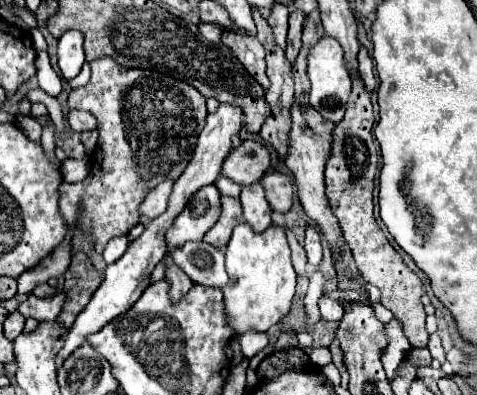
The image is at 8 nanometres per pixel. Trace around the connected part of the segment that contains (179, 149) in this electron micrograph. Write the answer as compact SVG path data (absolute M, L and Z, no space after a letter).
M99 57L91 61L91 79L85 87L73 89L69 93L69 109L79 109L87 111L97 119L97 133L99 141L95 151L89 157L89 175L81 183L67 183L63 181L59 185L59 211L63 215L63 221L67 225L67 235L65 239L55 247L51 255L39 261L33 269L25 271L17 283L19 283L19 293L31 293L37 285L47 283L51 277L61 277L71 261L71 241L73 241L73 231L79 227L83 233L87 233L93 241L93 247L101 253L111 237L117 235L127 235L137 223L137 207L143 203L145 195L157 187L165 179L177 179L185 167L189 165L193 151L197 147L197 137L205 127L207 119L207 107L205 107L205 97L191 87L185 81L167 77L157 71L149 69L127 69L117 65L111 57Z

